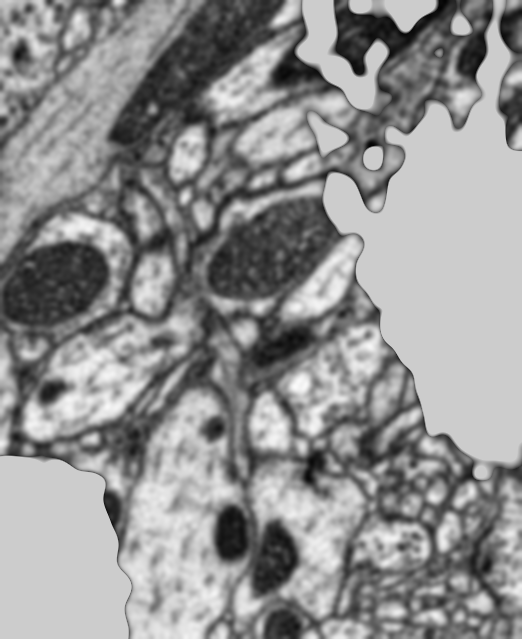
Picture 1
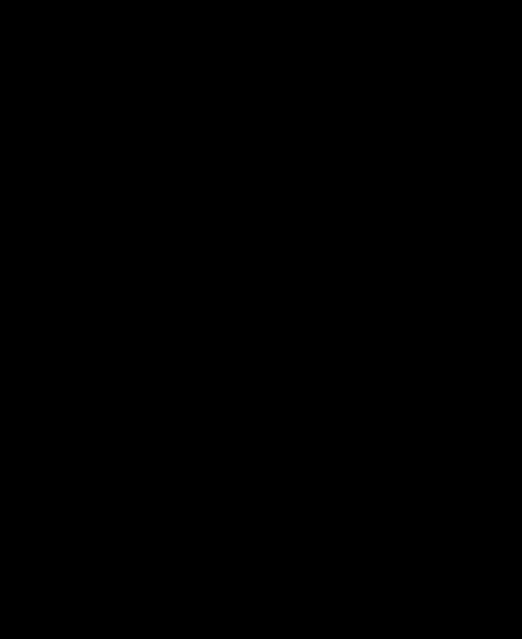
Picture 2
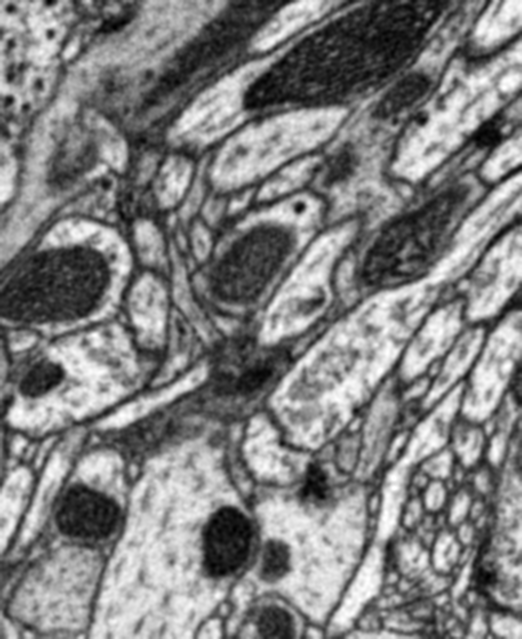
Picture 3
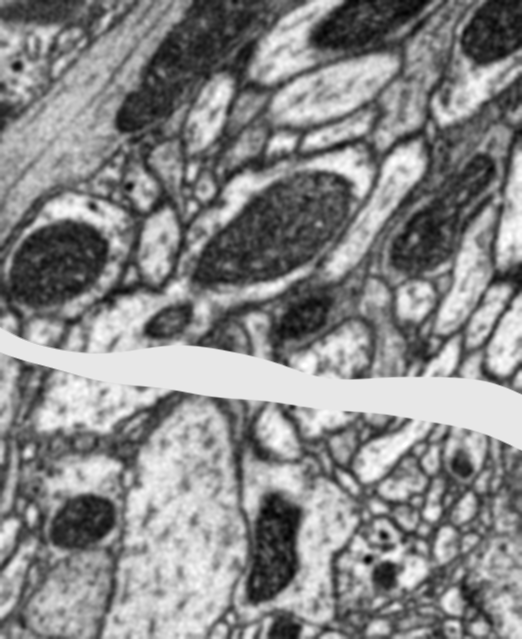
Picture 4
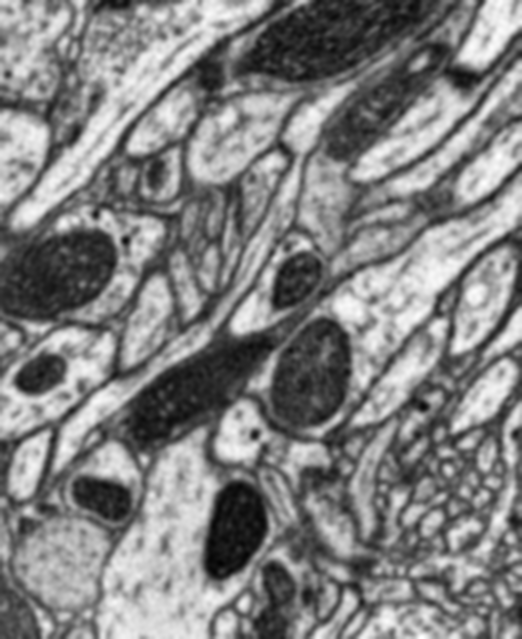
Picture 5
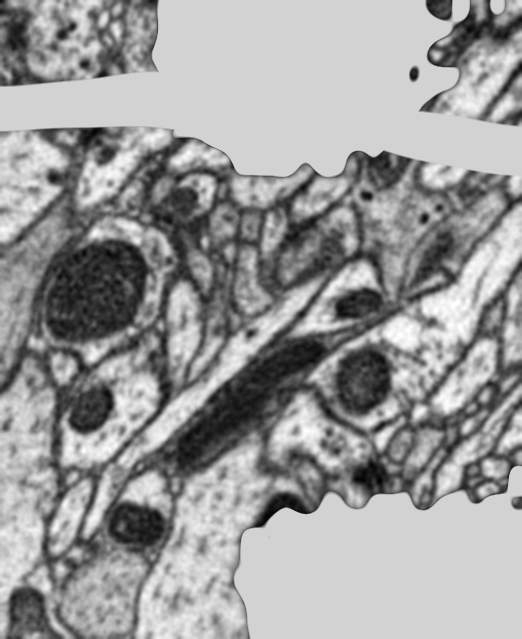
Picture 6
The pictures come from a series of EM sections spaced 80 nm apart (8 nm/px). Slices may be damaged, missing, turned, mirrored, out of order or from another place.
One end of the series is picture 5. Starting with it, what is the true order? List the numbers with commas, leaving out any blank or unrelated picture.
5, 6, 3, 1, 4

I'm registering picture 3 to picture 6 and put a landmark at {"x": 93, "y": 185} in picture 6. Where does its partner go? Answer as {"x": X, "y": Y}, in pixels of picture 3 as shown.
{"x": 52, "y": 186}

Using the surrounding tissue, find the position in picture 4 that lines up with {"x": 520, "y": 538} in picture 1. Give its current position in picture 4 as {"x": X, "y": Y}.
{"x": 515, "y": 559}

